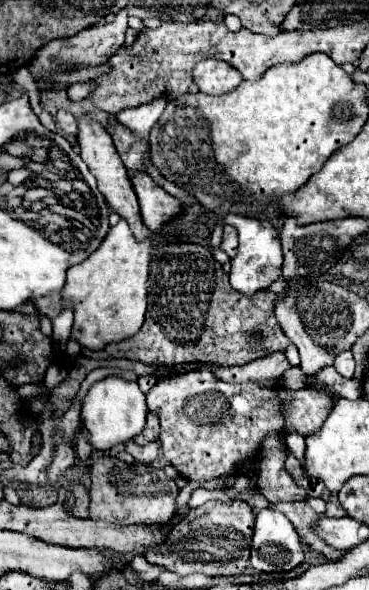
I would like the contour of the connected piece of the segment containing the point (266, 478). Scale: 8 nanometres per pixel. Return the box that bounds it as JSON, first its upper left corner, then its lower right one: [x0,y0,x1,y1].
[257,434,307,502]

